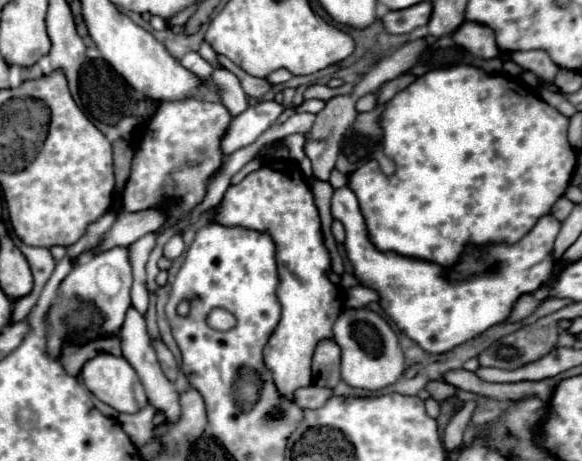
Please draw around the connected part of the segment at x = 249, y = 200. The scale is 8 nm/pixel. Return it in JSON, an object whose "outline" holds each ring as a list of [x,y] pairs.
{"outline":[[[264,164],[260,170],[248,174],[240,184],[230,186],[216,210],[220,224],[238,224],[270,232],[278,256],[278,300],[282,304],[282,318],[264,348],[266,366],[274,372],[274,384],[282,396],[290,398],[296,388],[312,384],[310,360],[318,340],[332,338],[332,326],[342,312],[342,294],[330,282],[330,252],[324,246],[320,214],[314,204],[312,188],[294,164],[292,174],[276,164]]]}

